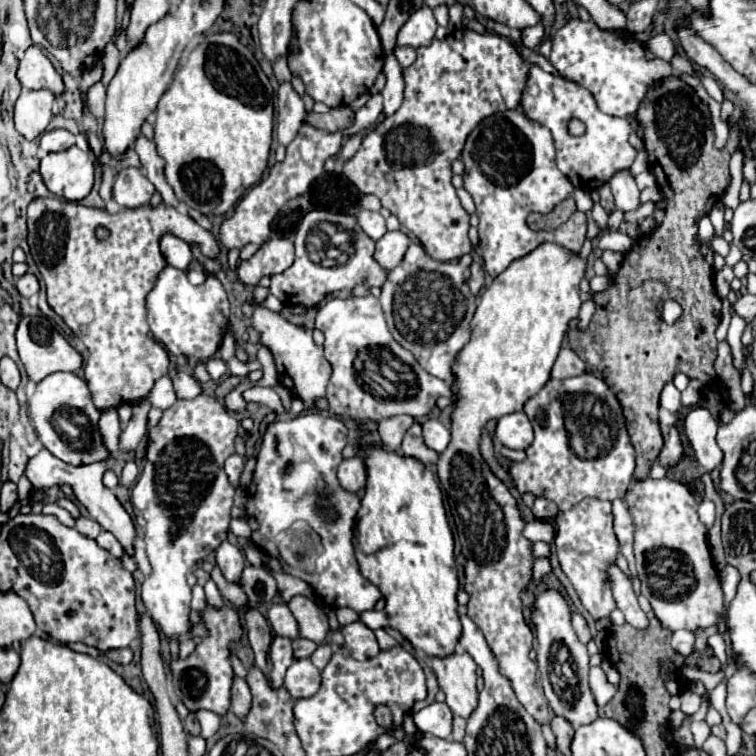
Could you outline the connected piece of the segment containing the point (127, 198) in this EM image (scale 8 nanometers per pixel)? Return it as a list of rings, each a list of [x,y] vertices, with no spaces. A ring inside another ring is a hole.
[[[123,168],[113,186],[113,198],[121,208],[139,208],[149,204],[155,186],[141,174],[139,168]]]

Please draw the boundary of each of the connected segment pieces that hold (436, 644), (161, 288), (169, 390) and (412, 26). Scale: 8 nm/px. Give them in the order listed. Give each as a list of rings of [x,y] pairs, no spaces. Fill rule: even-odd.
[[[367,446],[363,462],[367,468],[367,484],[353,534],[361,574],[381,590],[391,628],[399,630],[413,648],[419,648],[429,656],[449,656],[455,652],[455,644],[461,634],[455,600],[459,580],[453,556],[453,534],[445,516],[439,484],[433,472],[425,470],[417,458],[407,458],[383,446]]]
[[[165,266],[157,274],[155,286],[147,294],[145,304],[153,338],[163,344],[169,354],[189,356],[193,360],[205,362],[219,350],[219,342],[229,324],[229,300],[223,284],[213,274],[207,274],[207,280],[201,286],[193,286],[183,270]]]
[[[169,376],[159,378],[159,380],[155,382],[151,394],[147,396],[147,400],[149,400],[151,406],[155,406],[155,408],[161,408],[161,410],[171,408],[171,406],[175,404],[175,400],[177,400],[175,390],[173,390],[173,384],[171,384],[171,378],[169,378]]]
[[[423,6],[421,10],[413,12],[411,18],[405,22],[405,26],[399,30],[397,46],[411,46],[411,48],[429,46],[431,40],[435,38],[435,30],[437,22],[433,18],[433,12],[429,6]]]

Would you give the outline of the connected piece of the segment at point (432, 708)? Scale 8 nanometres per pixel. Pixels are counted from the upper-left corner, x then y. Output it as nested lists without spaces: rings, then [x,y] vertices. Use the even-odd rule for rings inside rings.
[[[433,702],[413,714],[415,726],[421,732],[433,734],[437,738],[451,736],[451,718],[453,718],[453,712],[449,710],[447,704],[441,704],[441,702]]]

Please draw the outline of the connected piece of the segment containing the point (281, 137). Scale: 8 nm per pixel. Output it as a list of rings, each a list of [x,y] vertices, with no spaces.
[[[281,84],[279,114],[277,114],[277,142],[281,146],[289,146],[303,122],[305,122],[303,100],[293,92],[291,84]]]

